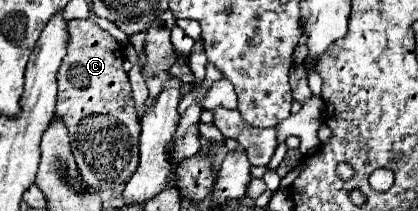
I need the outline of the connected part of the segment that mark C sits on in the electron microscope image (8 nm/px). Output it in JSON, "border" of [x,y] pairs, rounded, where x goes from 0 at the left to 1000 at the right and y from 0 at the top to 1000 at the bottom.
{"border":[[[222,85],[170,95],[165,152],[170,199],[136,351],[141,436],[132,531],[165,607],[170,711],[199,863],[242,910],[270,900],[313,844],[333,768],[337,588],[318,502],[309,360],[294,332],[299,246],[294,218],[261,152],[242,142]]]}

